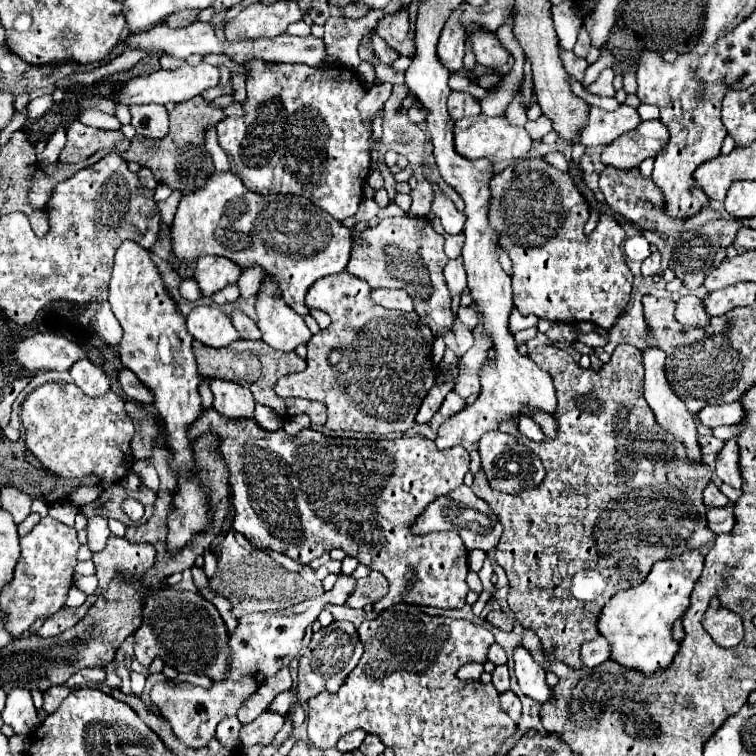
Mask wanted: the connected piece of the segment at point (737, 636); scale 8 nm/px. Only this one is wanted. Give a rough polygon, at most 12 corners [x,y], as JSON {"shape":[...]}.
{"shape":[[716,598],[704,616],[708,634],[724,648],[744,638],[742,618]]}

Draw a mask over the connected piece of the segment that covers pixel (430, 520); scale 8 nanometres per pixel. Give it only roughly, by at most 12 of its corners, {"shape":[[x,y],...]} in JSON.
{"shape":[[468,486],[438,498],[416,534],[456,530],[466,550],[490,552],[502,526]]}

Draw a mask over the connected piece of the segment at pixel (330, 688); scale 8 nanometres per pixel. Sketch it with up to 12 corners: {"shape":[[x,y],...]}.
{"shape":[[352,622],[312,634],[300,658],[300,688],[280,693],[268,712],[338,692],[364,648]]}

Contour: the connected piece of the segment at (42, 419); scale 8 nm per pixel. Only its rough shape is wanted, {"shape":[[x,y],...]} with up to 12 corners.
{"shape":[[44,384],[26,448],[54,474],[120,482],[134,424],[112,390]]}

